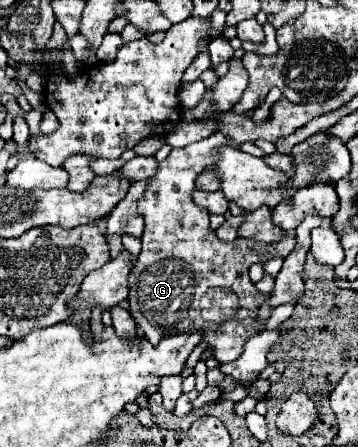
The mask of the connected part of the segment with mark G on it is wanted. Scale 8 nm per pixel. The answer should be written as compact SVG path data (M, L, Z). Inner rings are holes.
M220 132L184 148L172 148L170 156L160 162L154 178L146 180L146 192L138 200L138 214L146 224L142 250L128 276L130 314L138 332L144 334L150 344L156 346L162 338L178 332L202 332L202 342L220 364L236 360L242 354L244 342L262 328L256 322L256 312L266 296L260 294L248 278L248 266L273 258L284 259L296 244L296 236L290 232L276 244L258 244L244 238L222 242L216 238L206 210L194 204L192 192L196 176L212 164L212 148L224 144L238 148L238 144L228 142ZM224 292L234 292L236 296L226 298L228 304L224 304ZM200 306L236 306L236 312L230 320L220 322L216 316L214 320L210 320L210 316L200 318Z

